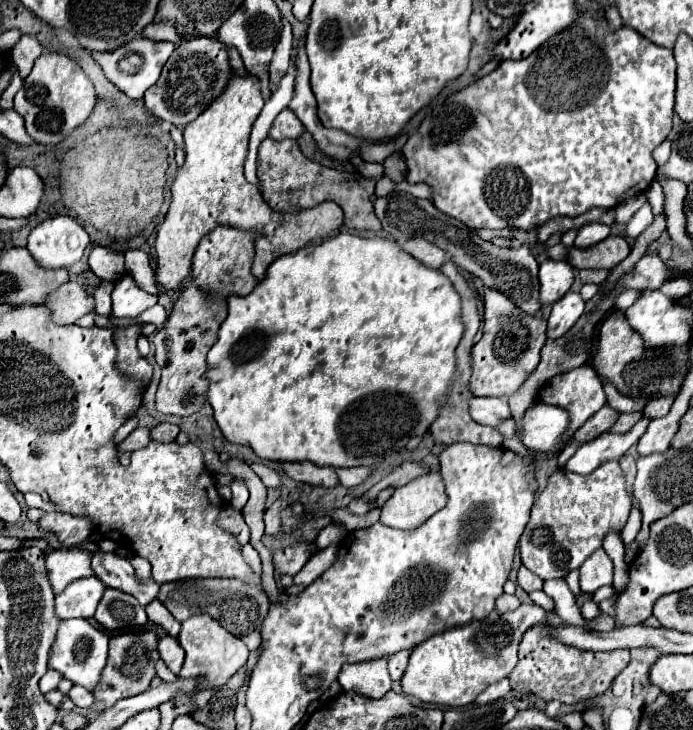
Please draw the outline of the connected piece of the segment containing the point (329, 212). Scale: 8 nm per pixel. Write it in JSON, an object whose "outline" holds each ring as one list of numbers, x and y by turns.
{"outline":[[232,72,232,82,228,82,226,92,184,128,186,162,176,174,172,184,172,204,166,214,166,222,160,226,156,236,156,280,162,288,182,288,182,282,192,272,192,256,198,242,216,226,232,226,254,232,256,260,252,274,262,280,276,258,286,252,296,252,314,240,324,240,344,224,344,212,340,212,336,202,322,202,298,214,276,212,266,204,258,188,244,178,250,130,262,106,264,98,260,92,260,78,244,78]]}

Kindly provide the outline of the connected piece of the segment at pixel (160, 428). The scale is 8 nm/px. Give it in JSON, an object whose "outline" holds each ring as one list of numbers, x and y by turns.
{"outline":[[158,424,158,426,150,428,152,440,156,440,156,442,172,442,172,440,176,440,178,432,180,432,180,428,174,424]]}

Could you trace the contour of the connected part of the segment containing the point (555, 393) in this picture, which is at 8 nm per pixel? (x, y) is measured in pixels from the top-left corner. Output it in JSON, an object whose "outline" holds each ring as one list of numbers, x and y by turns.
{"outline":[[583,365,550,378,538,390,538,402,564,406,564,410,568,410,568,418,572,418,572,426,568,426,570,442,574,438,572,434,606,404,606,394,594,368]]}

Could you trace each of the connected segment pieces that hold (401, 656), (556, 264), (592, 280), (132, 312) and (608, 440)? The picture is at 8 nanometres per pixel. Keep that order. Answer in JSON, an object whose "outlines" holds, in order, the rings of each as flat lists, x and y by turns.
{"outlines":[[[402,650,398,654,392,654,388,656,388,670,390,670,390,676,392,680,400,680,406,666,408,666,408,658,410,658,410,650]],[[544,260,540,264,540,302,554,304,574,282,574,268,566,260]],[[582,269,579,271,579,276,582,284,597,284,606,278,606,272,604,270,590,270]],[[128,272,122,274,120,280,114,284,112,298,114,298,114,316,118,318,136,318,140,312,158,302,158,296,152,296,142,288,138,288]],[[642,418,630,432,624,434,606,432,596,440,580,446,576,454,568,460,566,468,576,474,590,474,592,470,596,470,596,466,600,466,600,462,608,462,612,458,620,460,630,450,630,446,634,446,640,440,648,422,650,422,648,418]]]}

